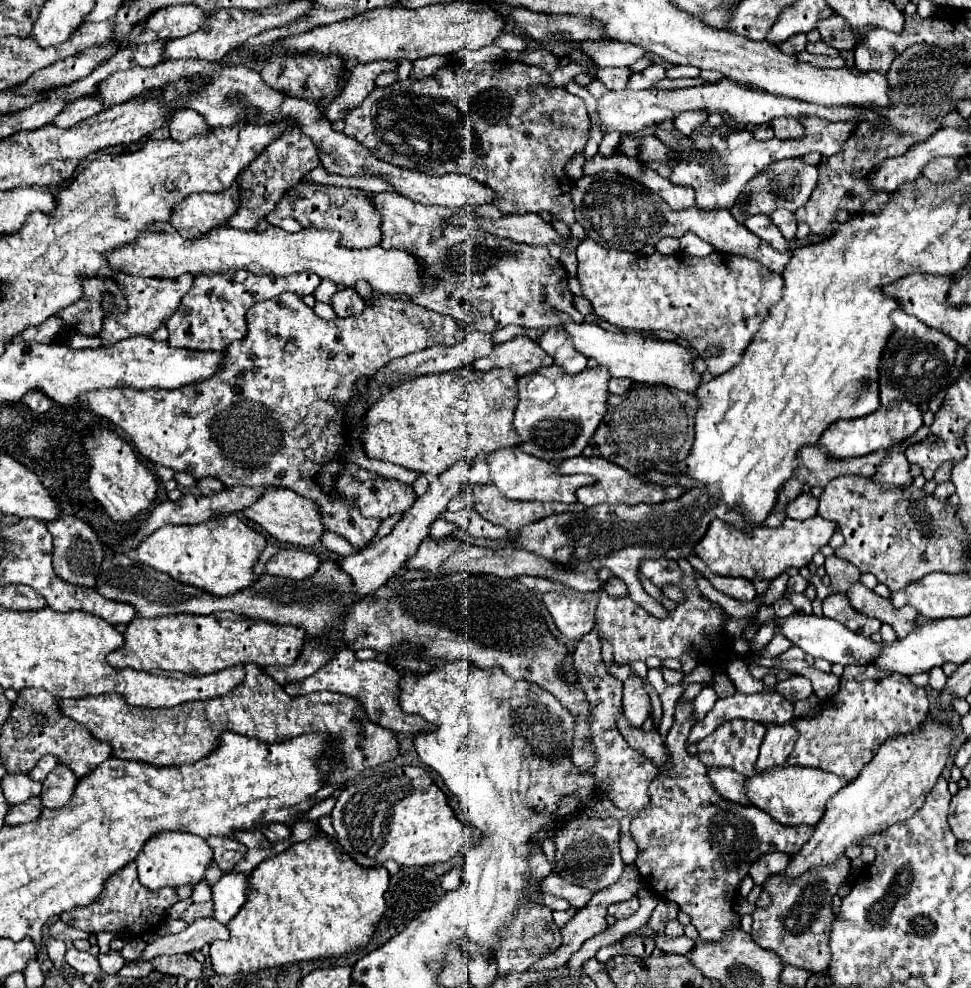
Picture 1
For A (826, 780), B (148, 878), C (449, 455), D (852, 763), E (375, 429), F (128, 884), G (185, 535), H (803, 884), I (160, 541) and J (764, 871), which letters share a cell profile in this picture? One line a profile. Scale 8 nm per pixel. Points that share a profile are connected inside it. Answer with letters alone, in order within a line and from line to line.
A
B
C E
D
F
G I
H
J

